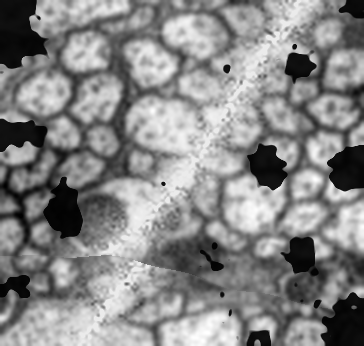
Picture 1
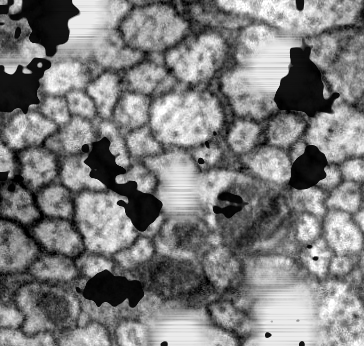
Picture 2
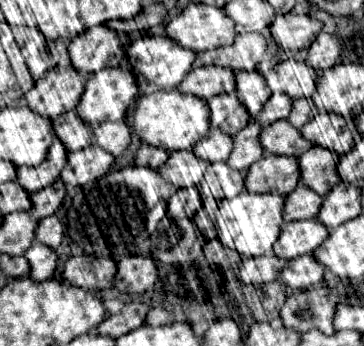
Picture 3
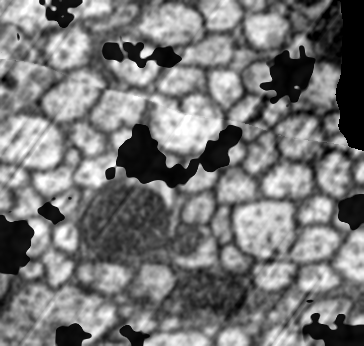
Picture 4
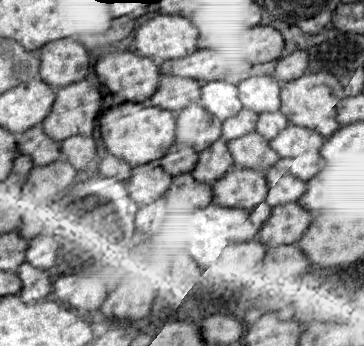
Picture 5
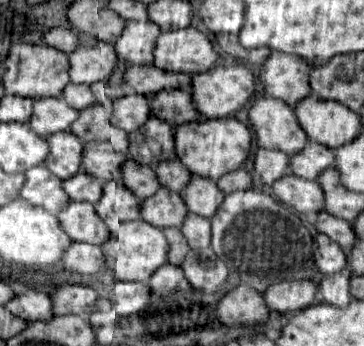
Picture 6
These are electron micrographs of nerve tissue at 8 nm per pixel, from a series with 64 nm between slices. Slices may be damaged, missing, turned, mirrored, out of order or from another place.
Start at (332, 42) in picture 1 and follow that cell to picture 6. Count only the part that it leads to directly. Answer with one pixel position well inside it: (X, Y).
(63, 40)

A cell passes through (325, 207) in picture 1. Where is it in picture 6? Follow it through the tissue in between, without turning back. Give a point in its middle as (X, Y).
(78, 221)

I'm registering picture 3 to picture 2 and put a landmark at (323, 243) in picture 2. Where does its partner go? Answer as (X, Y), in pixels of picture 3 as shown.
(40, 243)

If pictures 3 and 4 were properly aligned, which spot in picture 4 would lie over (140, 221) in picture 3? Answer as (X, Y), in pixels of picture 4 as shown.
(161, 224)

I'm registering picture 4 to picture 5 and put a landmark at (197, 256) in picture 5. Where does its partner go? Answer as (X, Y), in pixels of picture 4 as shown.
(238, 249)

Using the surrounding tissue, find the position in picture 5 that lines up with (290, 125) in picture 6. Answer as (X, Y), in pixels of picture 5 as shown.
(53, 113)

